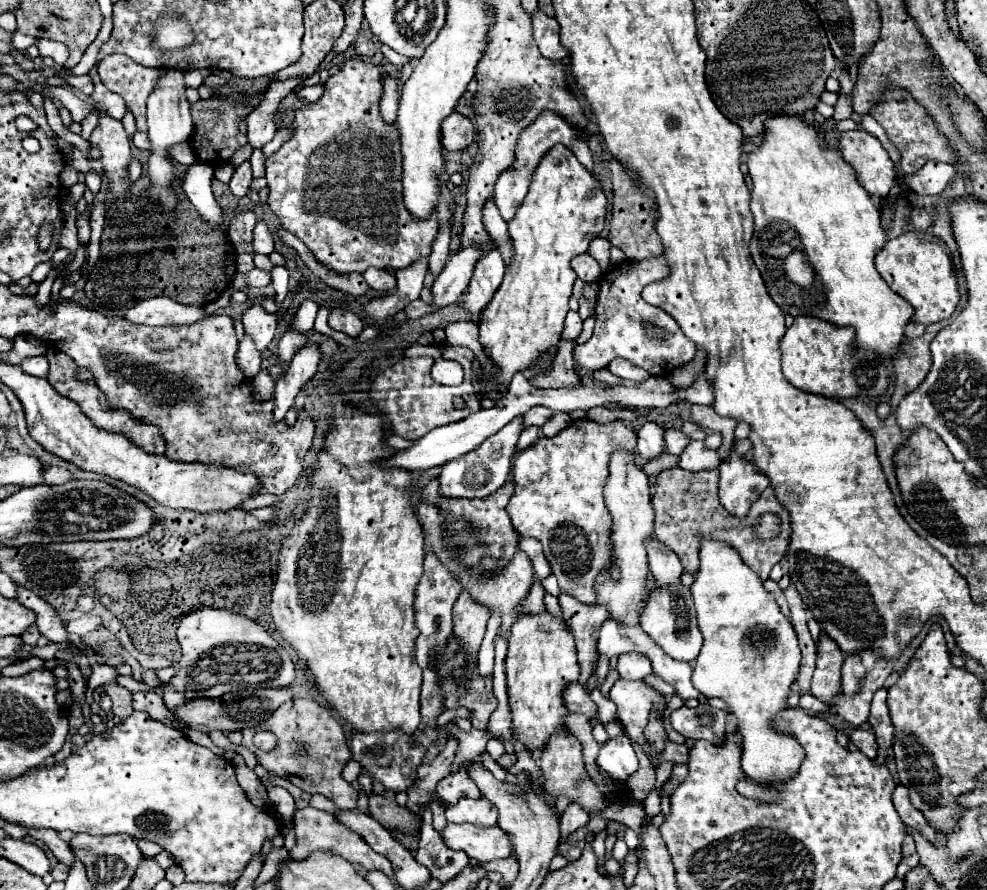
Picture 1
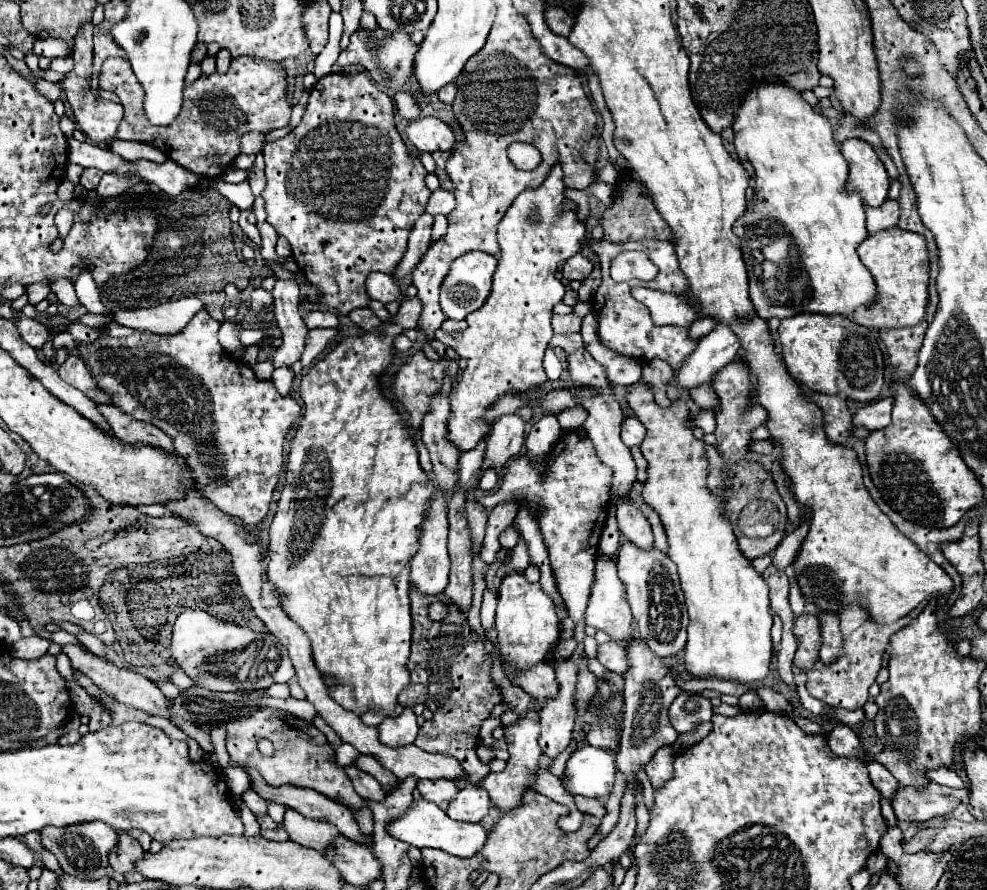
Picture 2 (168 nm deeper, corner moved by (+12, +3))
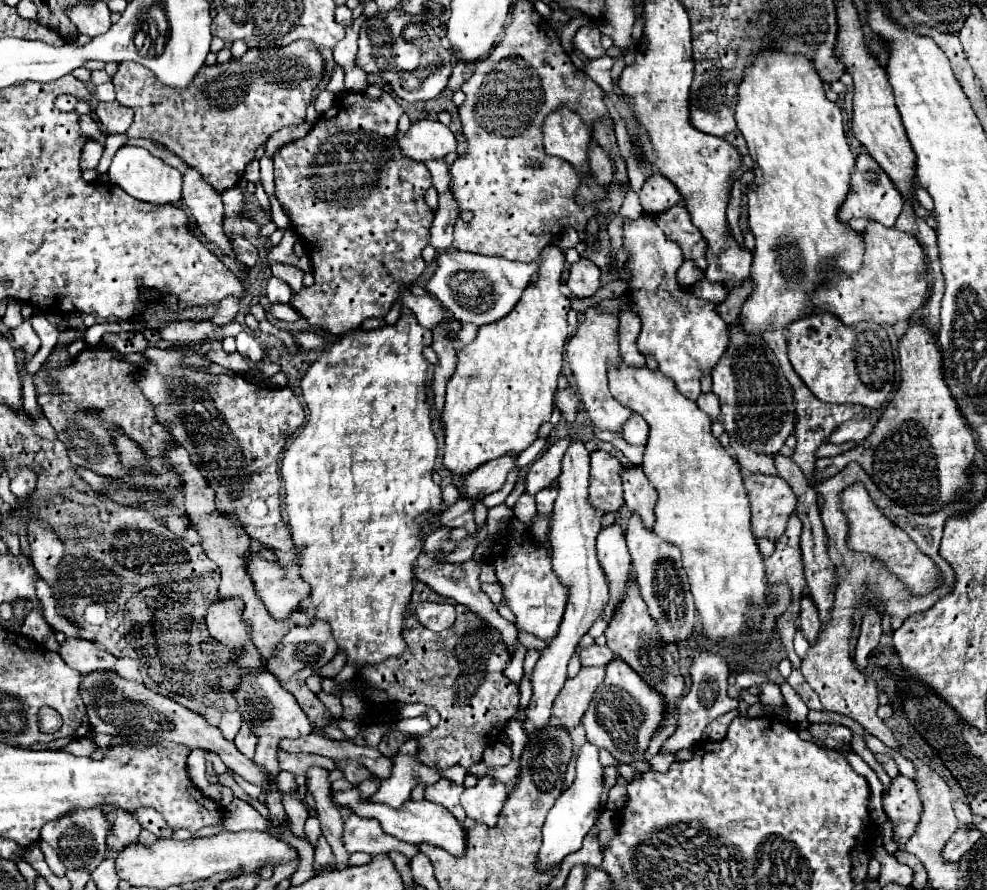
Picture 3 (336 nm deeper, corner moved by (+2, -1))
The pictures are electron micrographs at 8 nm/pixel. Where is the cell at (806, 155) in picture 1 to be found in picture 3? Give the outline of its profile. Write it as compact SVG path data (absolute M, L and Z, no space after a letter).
M762 51L752 61L738 87L738 103L734 109L738 129L742 131L748 153L754 161L754 181L748 183L748 215L750 229L756 239L756 253L752 263L754 295L742 307L742 323L748 333L764 333L772 327L788 327L792 321L814 313L810 295L820 281L818 263L828 261L838 271L854 273L862 263L862 237L846 223L838 221L838 207L846 199L850 171L854 169L854 155L844 135L842 111L832 103L822 87L812 61L804 55L788 55L782 51Z

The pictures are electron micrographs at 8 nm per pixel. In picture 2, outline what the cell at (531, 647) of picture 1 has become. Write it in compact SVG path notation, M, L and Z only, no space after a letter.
M510 571L498 591L496 631L498 651L512 671L524 673L546 663L550 651L554 651L560 639L560 619L556 615L554 601L540 589L540 583L532 585L522 573Z

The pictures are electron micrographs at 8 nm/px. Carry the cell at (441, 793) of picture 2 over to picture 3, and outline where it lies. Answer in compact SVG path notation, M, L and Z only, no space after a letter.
M438 779L436 783L432 785L426 785L426 791L424 791L424 797L432 803L438 803L442 807L446 807L460 823L466 819L466 813L460 805L460 795L462 795L464 787L462 785L456 785L448 779Z

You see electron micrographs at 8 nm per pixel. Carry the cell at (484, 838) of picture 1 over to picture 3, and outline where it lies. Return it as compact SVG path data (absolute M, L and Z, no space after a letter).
M348 789L348 791L338 791L338 793L330 793L332 801L340 807L346 807L350 809L352 813L356 813L358 817L366 817L366 819L376 819L382 827L384 833L400 839L400 841L406 841L406 843L414 843L414 845L420 845L420 843L432 843L432 845L438 845L438 847L444 847L448 853L452 855L462 855L466 851L466 835L464 835L464 829L462 825L450 817L448 809L444 809L442 805L438 803L430 803L430 801L406 801L402 805L402 809L394 809L394 807L388 807L388 805L382 805L382 803L374 803L370 801L370 797L362 797L358 793L358 789Z

